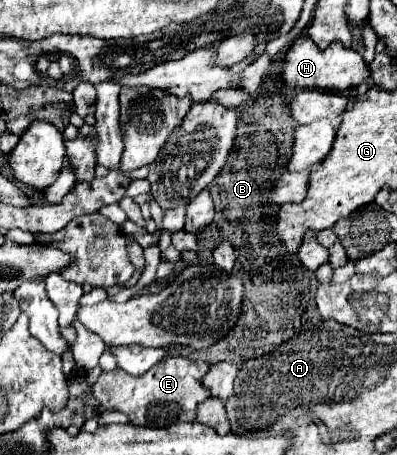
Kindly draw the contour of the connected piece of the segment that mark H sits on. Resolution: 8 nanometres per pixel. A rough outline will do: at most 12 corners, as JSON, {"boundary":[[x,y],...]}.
{"boundary":[[293,41],[281,67],[291,89],[345,91],[369,79],[341,43]]}

